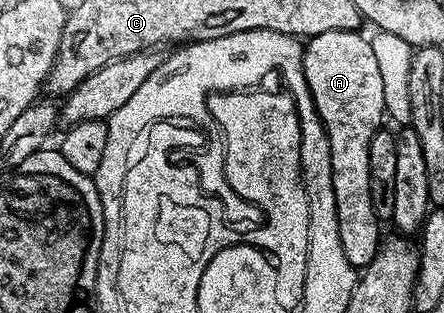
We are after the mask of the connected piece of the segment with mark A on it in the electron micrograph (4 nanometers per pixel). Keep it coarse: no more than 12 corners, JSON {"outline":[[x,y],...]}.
{"outline":[[357,30],[309,39],[302,71],[326,130],[340,245],[380,245],[368,144],[384,80]]}

